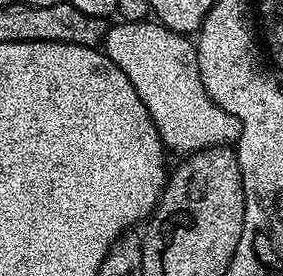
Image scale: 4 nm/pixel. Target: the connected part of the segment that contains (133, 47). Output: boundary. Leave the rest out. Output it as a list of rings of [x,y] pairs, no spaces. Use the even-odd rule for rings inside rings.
[[[148,19],[146,21],[119,21],[107,29],[102,41],[102,49],[107,57],[126,73],[134,86],[134,92],[146,104],[150,112],[150,120],[154,120],[154,128],[158,128],[158,136],[165,147],[179,156],[199,154],[206,150],[214,150],[218,146],[231,147],[240,138],[240,121],[230,112],[218,108],[214,100],[206,92],[202,84],[201,73],[198,72],[198,56],[195,43],[187,36],[174,33],[160,22]]]

